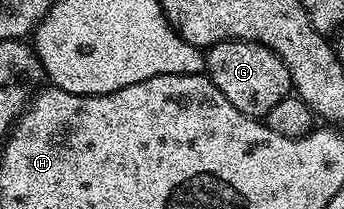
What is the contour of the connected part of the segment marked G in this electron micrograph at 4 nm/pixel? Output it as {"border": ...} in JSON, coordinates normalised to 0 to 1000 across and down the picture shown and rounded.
{"border":[[[663,187],[654,206],[622,211],[596,249],[596,268],[599,340],[605,368],[628,407],[628,426],[640,426],[640,445],[651,445],[651,464],[663,464],[663,483],[674,483],[674,502],[686,502],[686,522],[698,522],[698,541],[724,550],[730,569],[759,574],[791,522],[791,502],[808,498],[828,455],[846,450],[843,354],[826,292],[762,206]]]}

